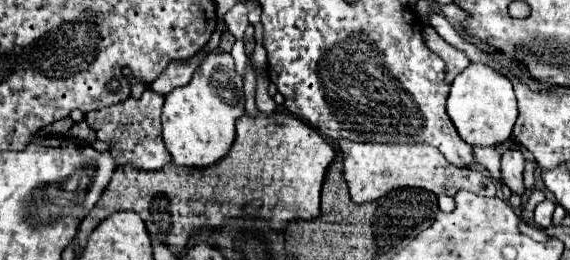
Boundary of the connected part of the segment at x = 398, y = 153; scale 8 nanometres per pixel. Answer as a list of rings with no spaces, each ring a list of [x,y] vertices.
[[[339,139],[339,149],[343,153],[343,177],[349,185],[349,195],[353,203],[369,203],[387,195],[393,189],[419,187],[435,195],[455,197],[459,189],[467,189],[477,195],[493,197],[495,183],[491,177],[483,177],[479,171],[453,167],[433,145],[429,143],[355,143],[349,139]]]

